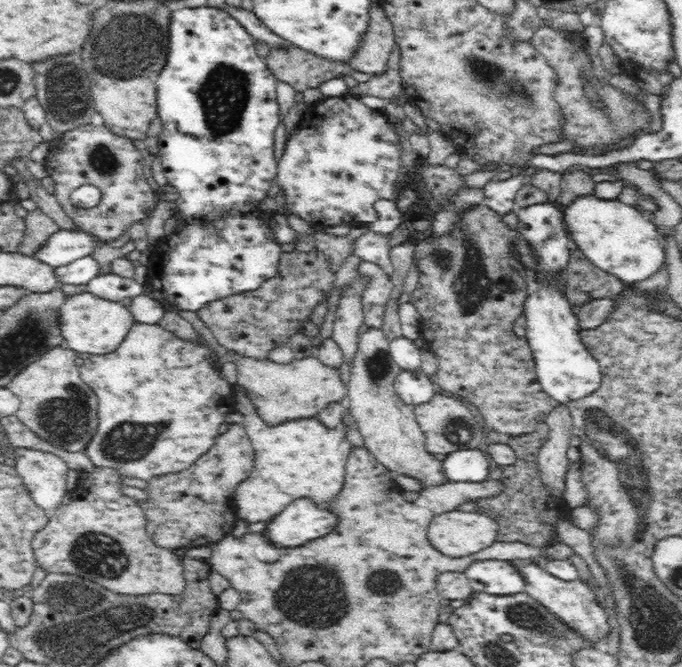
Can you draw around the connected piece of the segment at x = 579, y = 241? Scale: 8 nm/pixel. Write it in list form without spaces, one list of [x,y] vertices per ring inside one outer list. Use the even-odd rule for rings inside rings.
[[[596,195],[577,196],[576,199],[565,207],[561,207],[563,219],[567,226],[567,231],[571,240],[577,244],[577,248],[584,253],[584,256],[610,274],[617,276],[624,284],[638,284],[647,280],[658,269],[665,264],[665,250],[662,237],[656,231],[656,225],[652,221],[646,220],[646,216],[638,211],[634,206],[624,204],[618,199],[600,199]]]

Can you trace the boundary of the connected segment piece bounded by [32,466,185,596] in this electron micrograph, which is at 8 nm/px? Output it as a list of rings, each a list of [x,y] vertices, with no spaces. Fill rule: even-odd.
[[[107,466],[96,467],[94,472],[87,474],[87,479],[81,486],[81,488],[85,488],[86,493],[80,494],[81,498],[78,500],[94,502],[96,506],[67,504],[51,513],[48,524],[32,540],[37,566],[44,569],[47,574],[80,575],[82,578],[99,582],[100,586],[116,594],[132,596],[152,593],[182,594],[185,588],[185,577],[181,556],[172,553],[167,548],[156,546],[155,540],[148,536],[146,528],[148,520],[142,511],[144,502],[122,495],[124,486],[120,479],[122,475]]]

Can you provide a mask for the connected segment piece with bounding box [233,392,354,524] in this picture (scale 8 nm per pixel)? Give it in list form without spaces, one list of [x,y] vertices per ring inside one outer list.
[[[236,392],[234,404],[234,410],[244,415],[242,425],[255,452],[252,472],[236,486],[236,494],[233,494],[238,520],[250,524],[270,521],[298,498],[328,502],[340,492],[344,484],[347,458],[354,447],[346,440],[344,425],[327,427],[317,417],[269,424],[263,421],[262,415],[246,395]]]

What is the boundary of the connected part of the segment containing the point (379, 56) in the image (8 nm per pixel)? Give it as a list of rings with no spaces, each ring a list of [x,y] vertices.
[[[372,6],[370,13],[372,16],[371,29],[368,30],[367,36],[364,37],[364,44],[360,46],[359,53],[352,58],[352,62],[348,62],[347,66],[350,71],[346,72],[346,74],[350,74],[351,71],[360,71],[375,75],[386,71],[386,62],[390,60],[390,53],[396,44],[396,41],[394,41],[394,27],[388,21],[388,17],[386,17],[385,10],[382,7]]]

